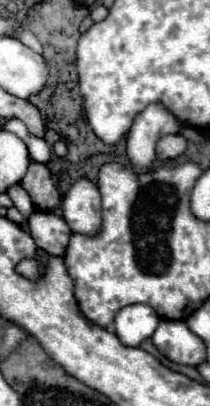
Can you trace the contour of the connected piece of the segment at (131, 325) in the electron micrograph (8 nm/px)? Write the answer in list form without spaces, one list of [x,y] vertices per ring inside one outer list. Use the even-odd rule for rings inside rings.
[[[134,303],[134,305],[126,305],[122,307],[116,317],[116,335],[124,345],[130,347],[138,347],[144,339],[148,339],[154,329],[160,323],[158,313],[154,313],[154,309],[150,309],[150,305],[142,305],[142,303]]]

